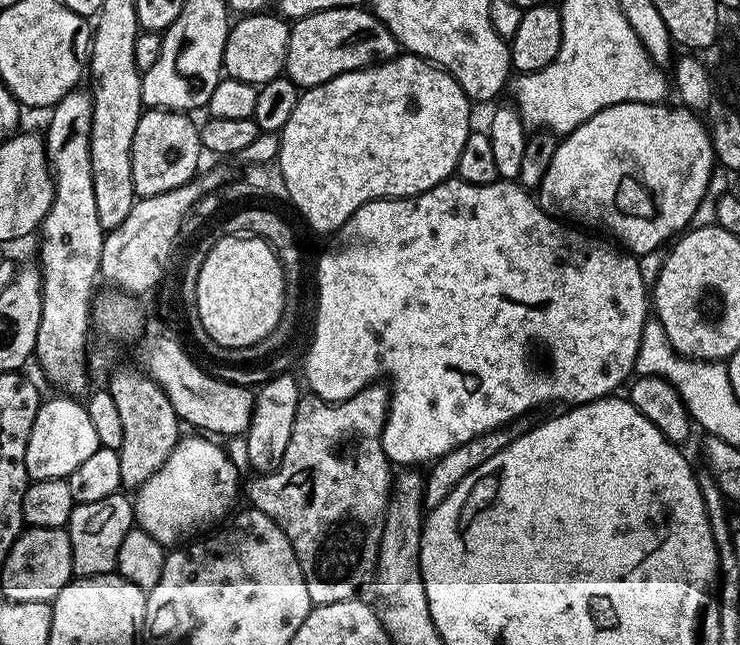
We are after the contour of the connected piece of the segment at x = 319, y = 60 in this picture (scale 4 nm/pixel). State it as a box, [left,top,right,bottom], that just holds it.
[284,7,398,90]

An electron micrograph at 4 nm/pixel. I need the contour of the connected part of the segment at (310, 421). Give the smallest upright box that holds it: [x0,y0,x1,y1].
[246,394,394,605]

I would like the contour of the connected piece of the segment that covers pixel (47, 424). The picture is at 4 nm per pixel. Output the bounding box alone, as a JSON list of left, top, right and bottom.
[26,394,100,480]

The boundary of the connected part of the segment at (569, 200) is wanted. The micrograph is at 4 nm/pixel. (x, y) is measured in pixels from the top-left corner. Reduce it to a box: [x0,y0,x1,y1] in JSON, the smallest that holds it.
[538,102,716,257]

